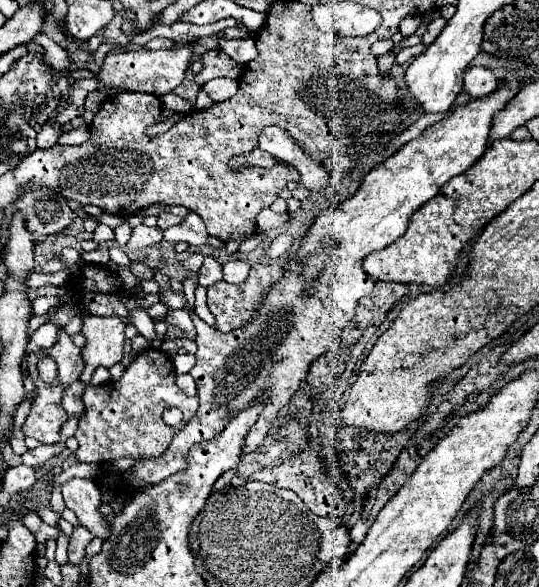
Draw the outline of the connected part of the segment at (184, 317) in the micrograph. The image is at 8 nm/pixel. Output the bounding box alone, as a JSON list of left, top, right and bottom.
[162,309,196,339]

